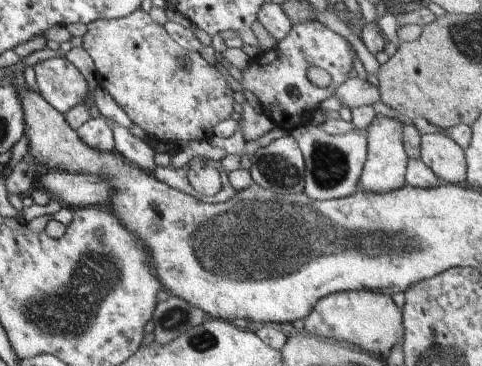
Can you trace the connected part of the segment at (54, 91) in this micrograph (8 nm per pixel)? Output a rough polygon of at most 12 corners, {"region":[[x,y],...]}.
{"region":[[65,56],[34,70],[40,95],[61,114],[86,100],[87,81]]}

